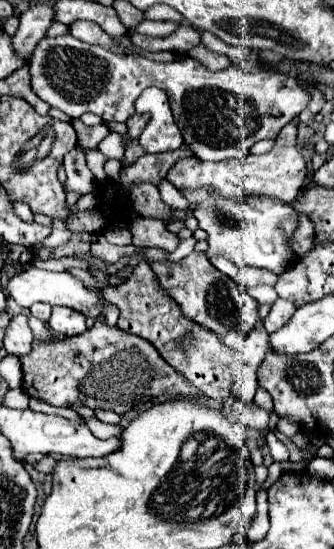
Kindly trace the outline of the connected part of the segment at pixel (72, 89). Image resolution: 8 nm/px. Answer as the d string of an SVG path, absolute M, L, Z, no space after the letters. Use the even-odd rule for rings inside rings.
M70 34L42 38L28 66L32 92L70 118L94 112L106 122L126 122L134 114L134 102L140 92L148 86L158 86L168 94L186 148L200 160L244 158L256 142L264 138L276 140L278 132L310 100L292 76L276 68L262 66L262 70L252 68L246 72L238 66L228 66L212 72L190 56L176 62L152 62L138 54L116 54L98 44L80 42ZM276 106L280 116L272 116Z

